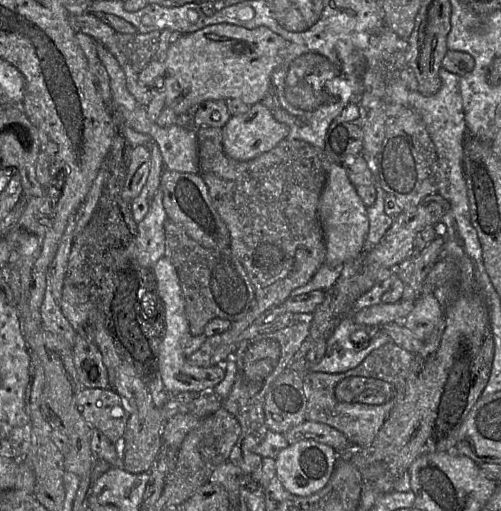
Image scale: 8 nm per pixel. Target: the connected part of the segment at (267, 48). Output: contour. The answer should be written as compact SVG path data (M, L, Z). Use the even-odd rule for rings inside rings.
M226 23L215 24L194 33L175 35L164 57L162 59L152 59L148 65L141 72L139 72L138 80L140 84L149 88L163 88L163 92L165 93L165 107L171 108L176 115L193 114L195 108L207 100L226 100L228 98L238 98L249 106L252 106L255 103L260 102L265 97L270 86L271 75L279 62L279 54L285 46L286 41L280 35L264 26L255 29L246 29L241 26Z

